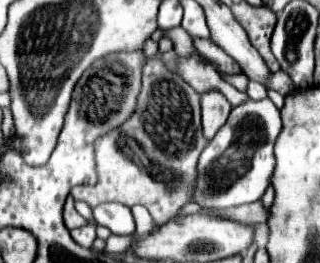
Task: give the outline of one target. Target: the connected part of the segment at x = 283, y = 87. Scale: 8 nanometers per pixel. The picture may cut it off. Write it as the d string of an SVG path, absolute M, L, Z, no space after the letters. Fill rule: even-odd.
M283 71L273 73L273 79L269 81L269 87L271 87L271 89L275 89L277 93L281 93L283 97L287 97L287 95L293 91L293 83L291 83L289 75L285 75Z

